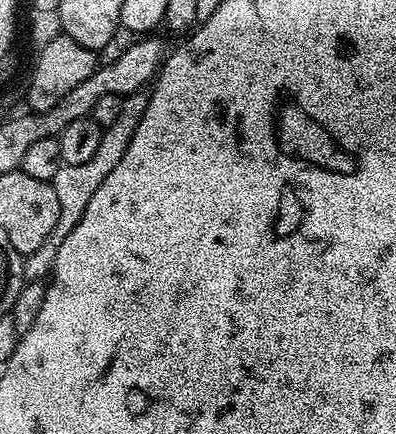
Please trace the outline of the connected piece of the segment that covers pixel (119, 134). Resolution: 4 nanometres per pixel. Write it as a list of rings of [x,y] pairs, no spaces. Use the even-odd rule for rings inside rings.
[[[142,94],[125,97],[120,106],[120,118],[116,118],[116,122],[112,122],[112,126],[102,129],[100,147],[96,149],[96,154],[92,159],[80,166],[63,164],[60,170],[56,170],[52,183],[56,190],[56,198],[60,201],[60,218],[56,222],[56,230],[52,230],[52,234],[44,241],[44,246],[40,246],[40,250],[28,254],[23,259],[22,274],[27,281],[45,281],[53,273],[56,254],[60,254],[60,246],[63,244],[64,238],[68,238],[68,234],[72,234],[76,222],[80,222],[80,218],[84,218],[84,210],[88,210],[88,202],[92,199],[92,194],[96,194],[100,182],[104,182],[104,178],[108,178],[108,174],[112,174],[112,169],[118,165],[120,158],[124,158],[124,154],[128,150],[128,142],[132,142],[132,134],[136,134],[136,126],[140,126],[140,118],[144,118],[146,102],[147,97]]]

